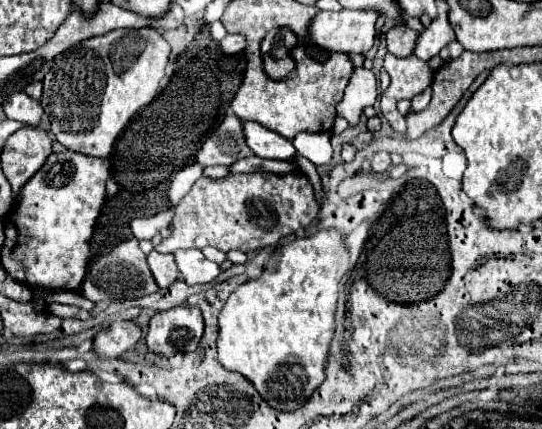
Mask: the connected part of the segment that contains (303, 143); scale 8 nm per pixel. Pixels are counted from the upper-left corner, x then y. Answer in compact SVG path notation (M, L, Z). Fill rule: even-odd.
M299 133L293 145L301 157L307 157L315 165L325 165L331 159L329 133Z

